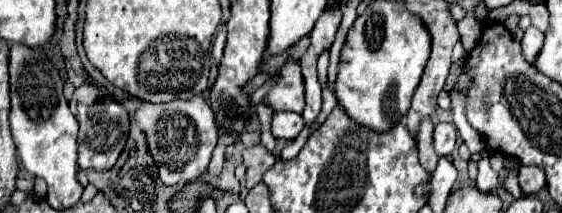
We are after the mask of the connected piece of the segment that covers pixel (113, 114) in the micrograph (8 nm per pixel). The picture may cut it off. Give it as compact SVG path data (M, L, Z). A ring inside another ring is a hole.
M83 83L75 89L73 97L69 99L71 113L79 121L79 149L77 149L77 163L81 169L95 169L95 171L107 171L115 165L119 159L127 137L129 137L129 113L127 109L113 99L113 95L93 83Z

